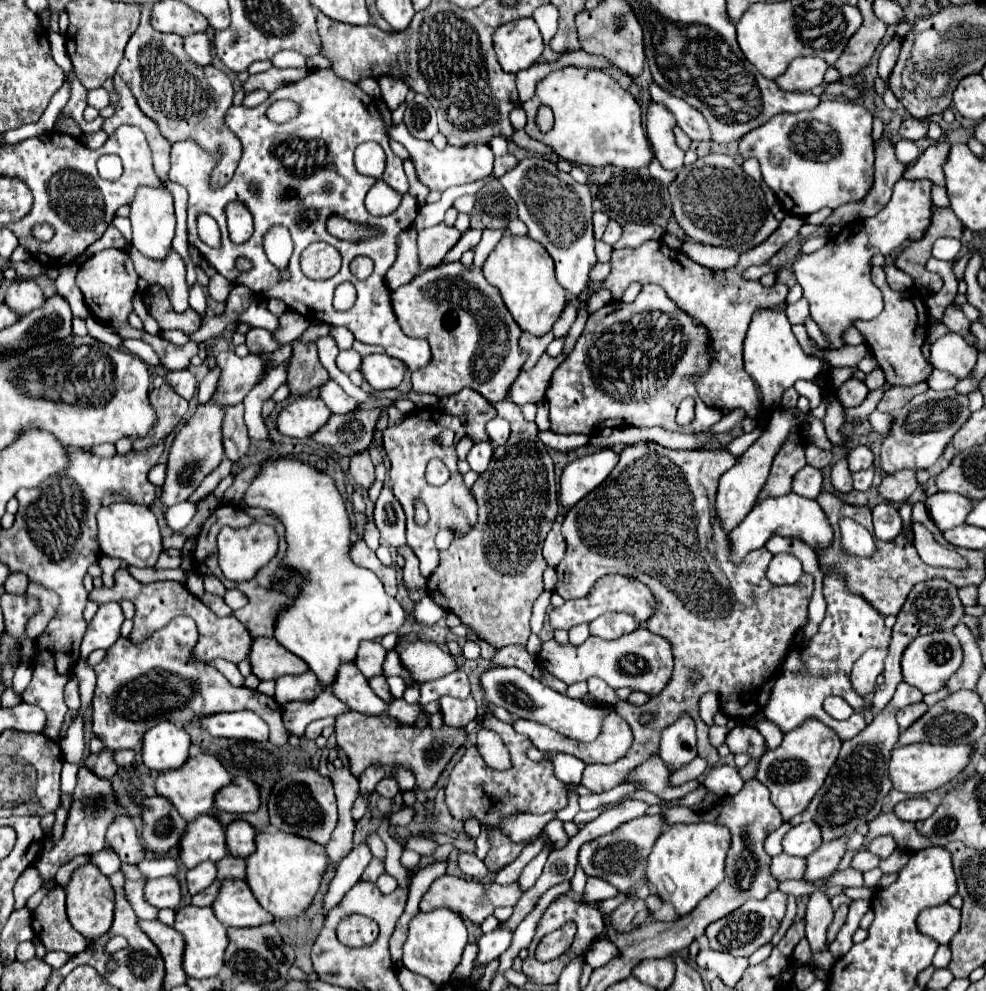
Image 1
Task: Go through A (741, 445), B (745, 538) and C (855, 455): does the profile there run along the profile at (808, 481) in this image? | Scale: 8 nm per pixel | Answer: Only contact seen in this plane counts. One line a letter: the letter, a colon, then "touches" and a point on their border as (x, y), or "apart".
A: apart
B: touches (803, 495)
C: apart

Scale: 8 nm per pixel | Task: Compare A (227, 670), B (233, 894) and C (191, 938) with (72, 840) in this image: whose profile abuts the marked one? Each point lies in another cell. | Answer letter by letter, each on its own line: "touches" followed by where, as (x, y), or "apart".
A: apart
B: apart
C: apart

